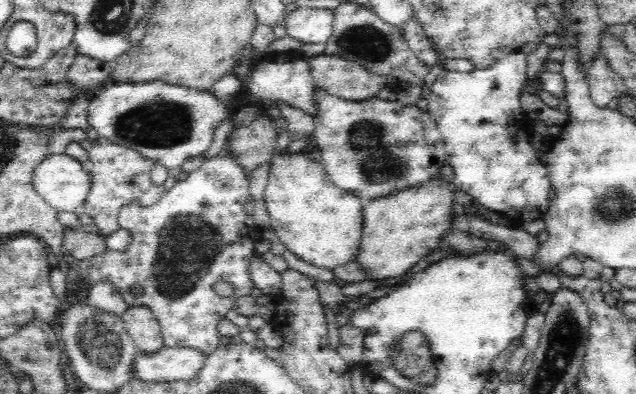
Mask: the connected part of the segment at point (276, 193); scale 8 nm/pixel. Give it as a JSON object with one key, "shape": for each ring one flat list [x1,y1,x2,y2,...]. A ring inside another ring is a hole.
{"shape":[[284,151,273,157,264,201,279,242,297,258,317,268,333,271,355,262,363,230,359,197,333,186,321,163,311,160,307,151,292,155]]}

